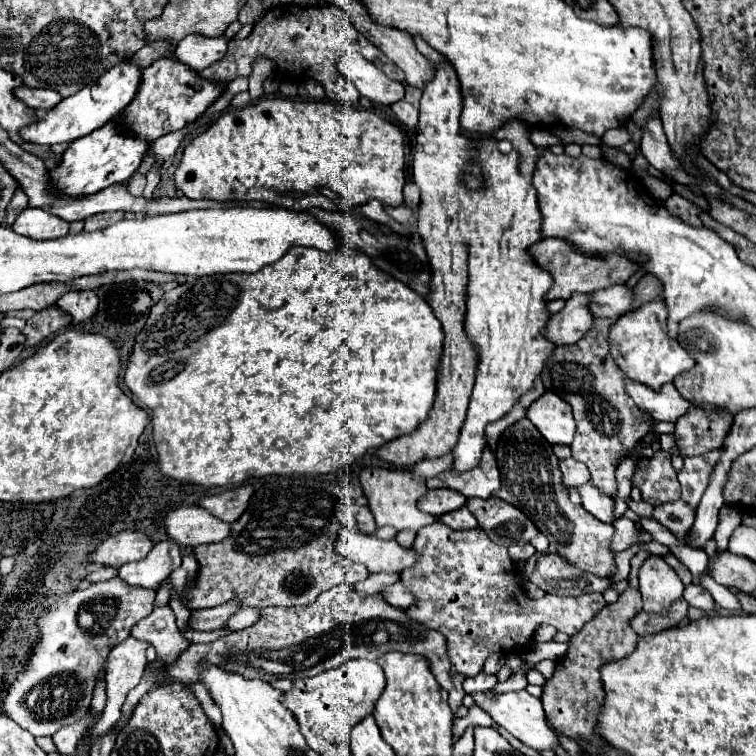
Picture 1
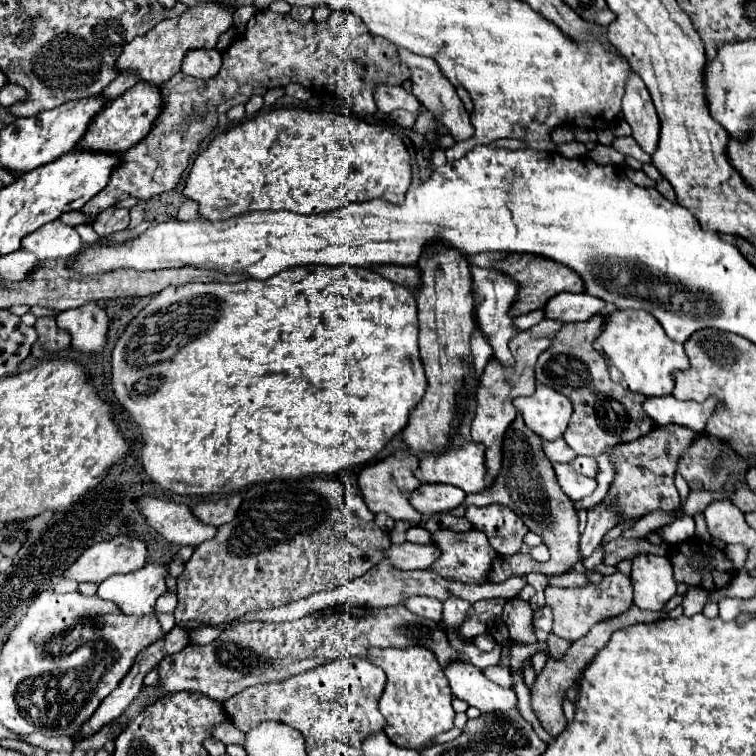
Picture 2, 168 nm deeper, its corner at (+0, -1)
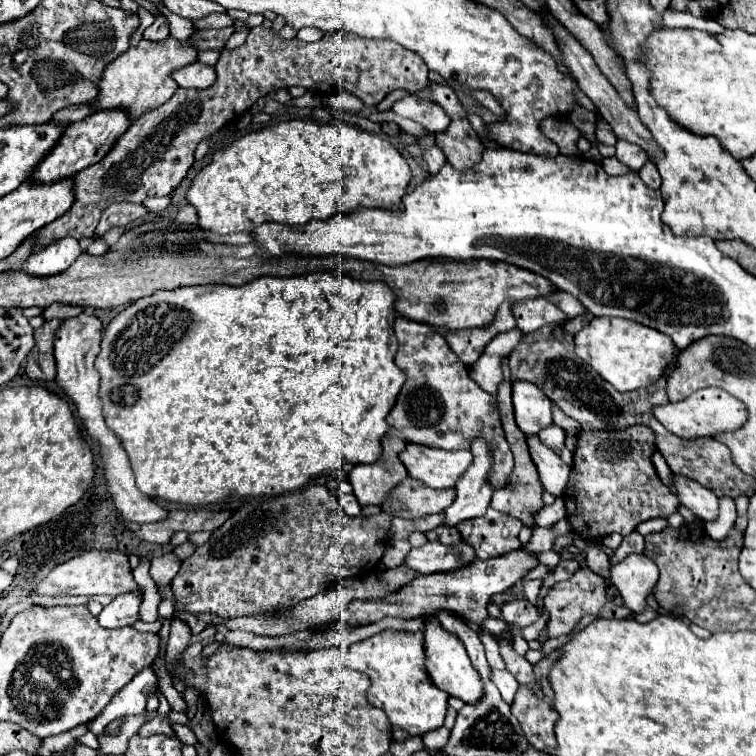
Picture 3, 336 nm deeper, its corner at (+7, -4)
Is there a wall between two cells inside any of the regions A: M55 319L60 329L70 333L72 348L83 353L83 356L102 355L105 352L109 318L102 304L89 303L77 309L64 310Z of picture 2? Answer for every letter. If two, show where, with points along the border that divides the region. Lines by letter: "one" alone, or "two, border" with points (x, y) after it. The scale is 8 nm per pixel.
A: one

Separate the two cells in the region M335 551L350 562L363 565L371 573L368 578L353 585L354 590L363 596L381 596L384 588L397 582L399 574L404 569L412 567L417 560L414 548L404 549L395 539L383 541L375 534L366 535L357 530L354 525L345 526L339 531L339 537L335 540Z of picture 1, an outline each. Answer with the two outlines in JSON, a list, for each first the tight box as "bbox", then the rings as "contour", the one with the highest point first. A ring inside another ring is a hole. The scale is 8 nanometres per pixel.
[{"bbox":[335,525,417,574],"contour":[[[354,525],[339,531],[335,551],[350,562],[363,565],[371,574],[400,574],[417,560],[414,548],[404,549],[395,539],[383,541],[375,534],[366,535]]]},{"bbox":[353,574,399,596],"contour":[[[370,574],[368,578],[353,585],[354,590],[363,596],[381,596],[384,588],[397,582],[399,574]]]}]

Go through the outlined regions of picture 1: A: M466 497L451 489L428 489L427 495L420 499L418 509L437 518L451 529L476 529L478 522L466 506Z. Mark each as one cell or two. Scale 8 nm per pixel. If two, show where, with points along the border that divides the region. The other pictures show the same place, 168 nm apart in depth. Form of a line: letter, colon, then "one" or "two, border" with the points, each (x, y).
A: two, border (465, 506), (462, 505), (455, 510), (450, 510), (436, 517)

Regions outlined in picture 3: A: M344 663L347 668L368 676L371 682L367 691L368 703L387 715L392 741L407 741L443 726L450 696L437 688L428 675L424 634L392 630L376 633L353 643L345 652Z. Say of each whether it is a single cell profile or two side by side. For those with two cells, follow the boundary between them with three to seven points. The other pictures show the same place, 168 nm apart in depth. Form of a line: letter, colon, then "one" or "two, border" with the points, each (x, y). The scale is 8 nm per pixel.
A: one

